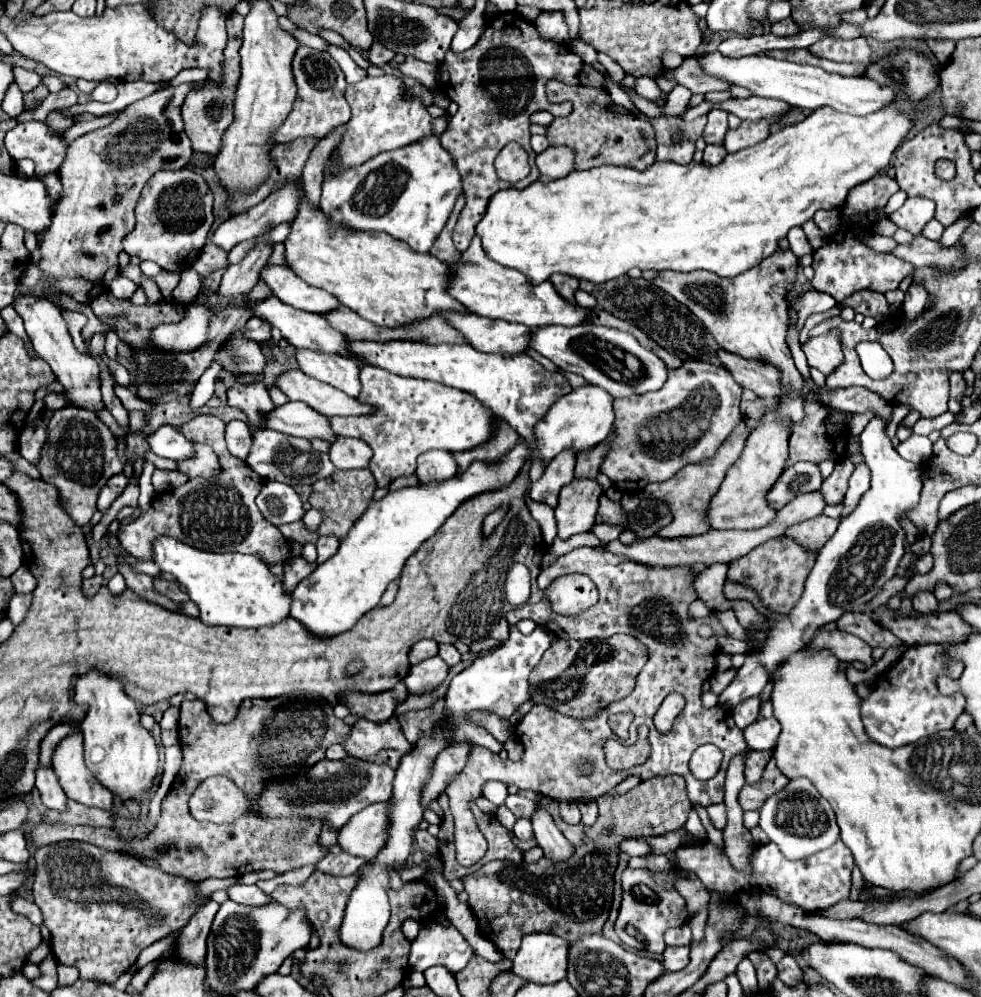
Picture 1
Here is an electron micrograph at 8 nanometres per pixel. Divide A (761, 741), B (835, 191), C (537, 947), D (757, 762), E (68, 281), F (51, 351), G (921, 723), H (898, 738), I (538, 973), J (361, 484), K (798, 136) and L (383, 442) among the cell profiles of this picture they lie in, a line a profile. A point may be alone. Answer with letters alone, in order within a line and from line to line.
A
B K
C I
D
E
F
G H
J
L

